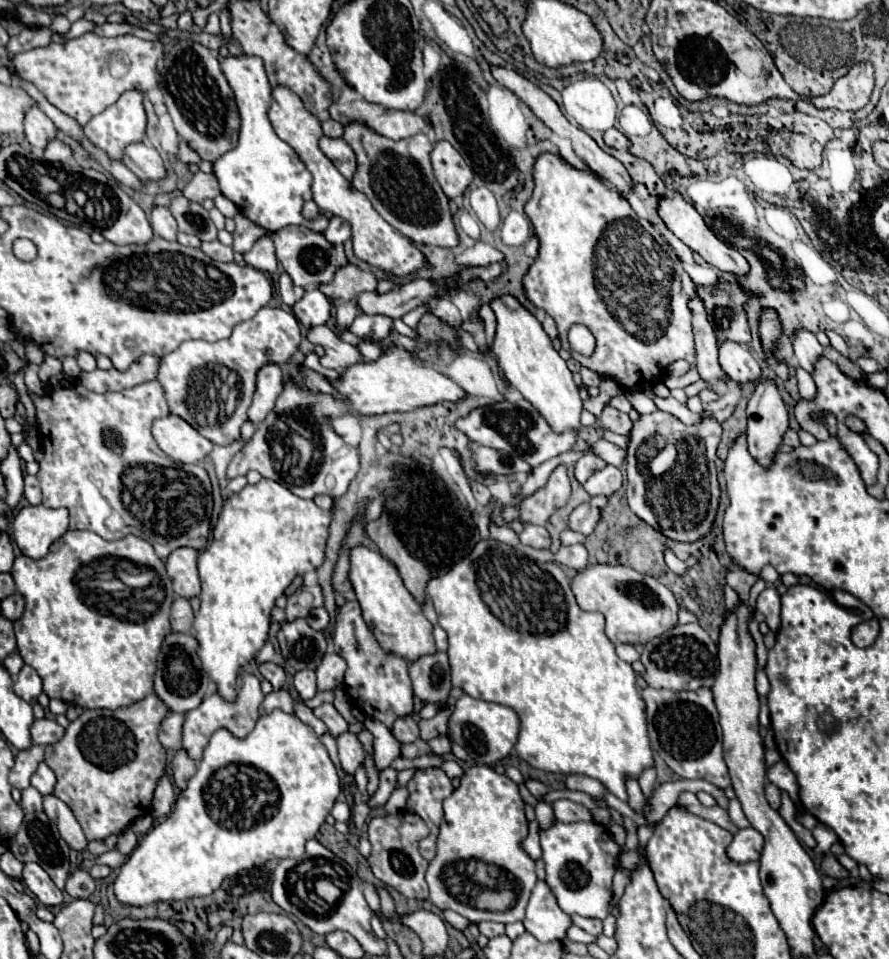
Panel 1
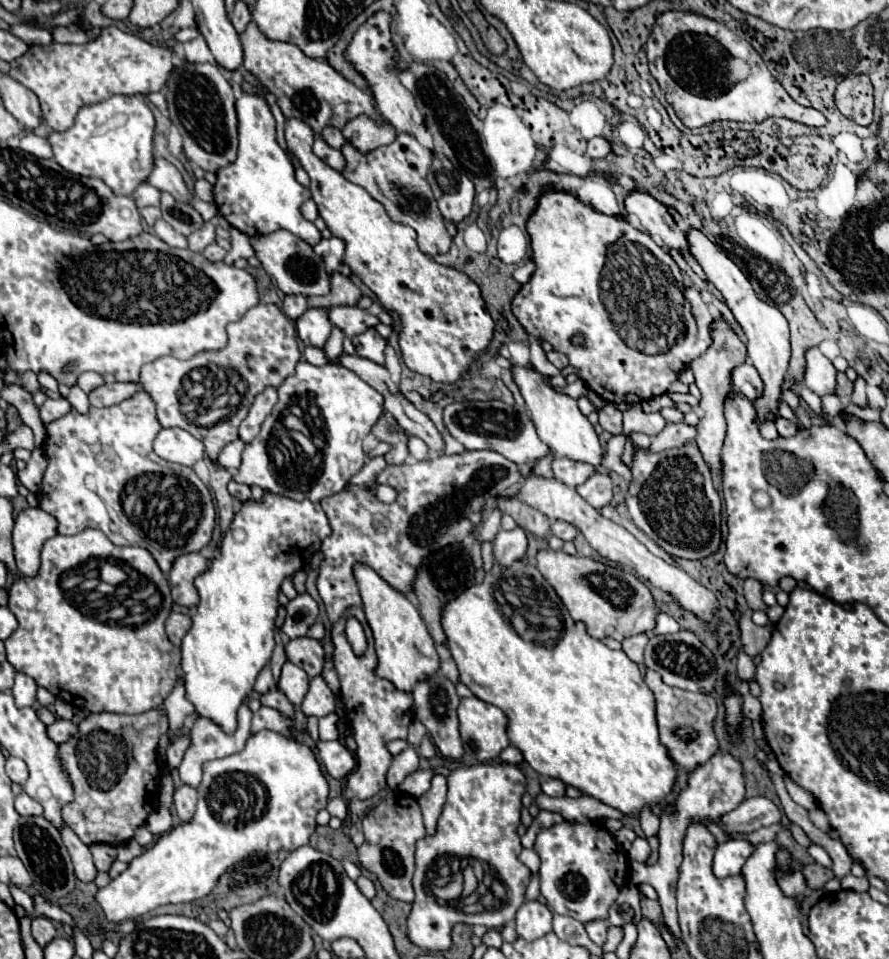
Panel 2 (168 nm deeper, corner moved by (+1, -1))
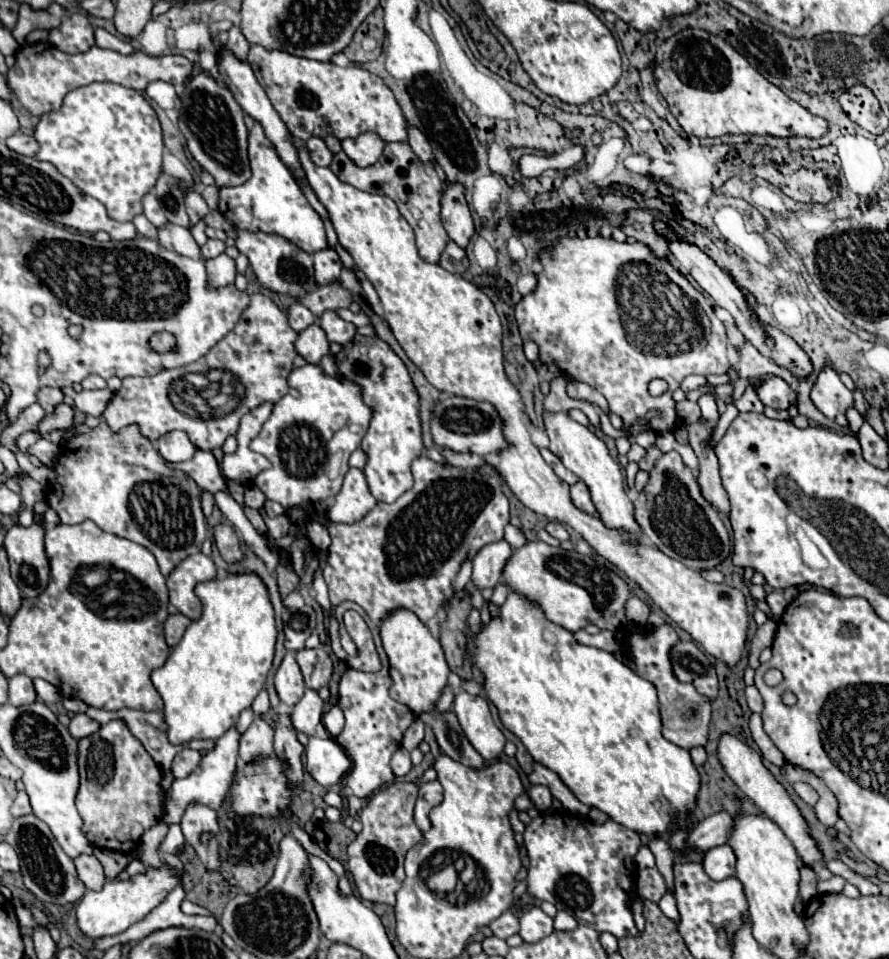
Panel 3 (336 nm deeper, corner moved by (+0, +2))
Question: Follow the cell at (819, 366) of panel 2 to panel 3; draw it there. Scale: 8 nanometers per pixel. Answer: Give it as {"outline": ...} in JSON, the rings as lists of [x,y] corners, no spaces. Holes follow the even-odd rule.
{"outline":[[[824,367],[818,375],[818,381],[812,389],[812,401],[828,419],[840,427],[848,427],[846,411],[854,407],[854,397],[832,367]]]}

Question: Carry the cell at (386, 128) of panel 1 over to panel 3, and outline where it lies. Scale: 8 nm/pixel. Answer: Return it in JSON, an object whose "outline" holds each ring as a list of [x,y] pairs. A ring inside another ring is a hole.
{"outline":[[[364,133],[354,139],[342,141],[342,151],[358,167],[374,165],[378,161],[378,157],[382,155],[382,149],[384,149],[384,143],[380,143],[380,139],[376,139],[376,135],[372,135],[372,133]]]}

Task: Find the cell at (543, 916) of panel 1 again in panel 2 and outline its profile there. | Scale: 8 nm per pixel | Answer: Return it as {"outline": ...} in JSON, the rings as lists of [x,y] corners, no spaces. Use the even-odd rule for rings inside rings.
{"outline":[[[529,900],[517,910],[517,934],[525,940],[535,940],[551,932],[551,918],[553,910],[539,902],[539,900]]]}

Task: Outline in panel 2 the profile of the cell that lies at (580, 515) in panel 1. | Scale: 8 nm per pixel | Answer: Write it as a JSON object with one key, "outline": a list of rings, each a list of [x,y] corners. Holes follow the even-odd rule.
{"outline":[[[557,520],[557,522],[553,522],[551,532],[553,532],[555,536],[563,538],[563,540],[575,540],[575,536],[579,534],[579,528],[573,526],[573,524],[569,524],[569,522],[559,522],[559,520]]]}

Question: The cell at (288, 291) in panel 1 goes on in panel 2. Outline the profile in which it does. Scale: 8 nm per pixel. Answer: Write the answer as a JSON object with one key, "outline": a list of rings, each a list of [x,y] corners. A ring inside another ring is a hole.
{"outline":[[[287,294],[283,298],[283,312],[291,320],[297,320],[305,310],[307,310],[307,298],[305,296],[301,296],[301,294]]]}

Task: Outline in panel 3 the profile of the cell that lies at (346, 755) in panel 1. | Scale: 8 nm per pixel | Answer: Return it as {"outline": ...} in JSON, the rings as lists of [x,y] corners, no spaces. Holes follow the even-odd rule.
{"outline":[[[310,737],[304,747],[306,753],[306,771],[314,777],[316,783],[324,787],[338,785],[346,771],[352,767],[346,751],[334,739]]]}

